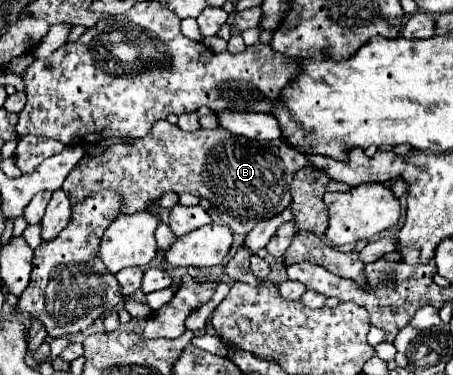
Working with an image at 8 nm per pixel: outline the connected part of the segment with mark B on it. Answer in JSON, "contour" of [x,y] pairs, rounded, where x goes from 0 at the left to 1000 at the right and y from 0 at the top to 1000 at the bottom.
{"contour":[[[349,320],[318,368],[291,368],[291,379],[243,384],[221,416],[185,416],[172,443],[141,480],[137,507],[155,528],[155,544],[190,533],[216,507],[252,507],[269,523],[269,571],[296,571],[309,560],[331,560],[366,512],[419,512],[442,528],[459,528],[472,544],[490,597],[499,597],[517,624],[543,629],[570,592],[614,576],[640,549],[640,485],[653,453],[671,448],[680,432],[649,389],[614,379],[552,379],[547,368],[525,368],[494,341],[433,352],[406,352],[371,320]]]}

